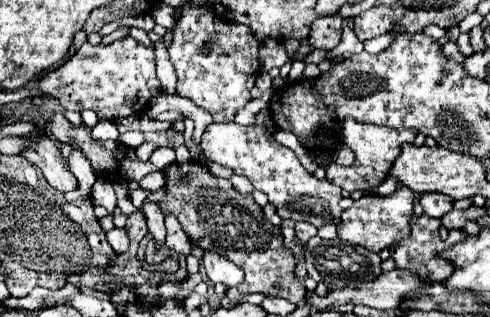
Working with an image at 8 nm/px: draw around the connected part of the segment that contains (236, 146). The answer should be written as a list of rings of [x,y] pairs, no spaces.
[[[270,118],[254,126],[240,126],[236,122],[230,124],[212,122],[206,126],[202,134],[202,148],[210,162],[232,168],[234,174],[246,176],[256,190],[262,190],[270,198],[270,204],[276,206],[280,218],[290,218],[294,222],[310,222],[316,228],[328,222],[338,224],[342,214],[338,206],[342,198],[340,188],[330,184],[328,180],[318,180],[310,172],[306,172],[296,154],[274,140],[276,130],[278,126],[272,124]]]

